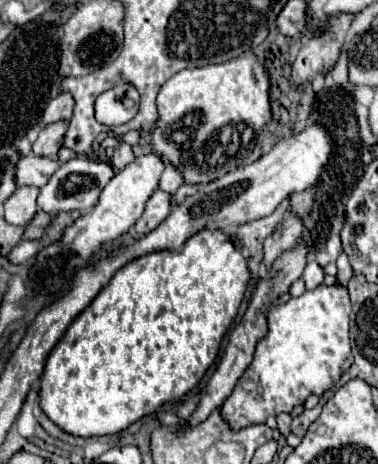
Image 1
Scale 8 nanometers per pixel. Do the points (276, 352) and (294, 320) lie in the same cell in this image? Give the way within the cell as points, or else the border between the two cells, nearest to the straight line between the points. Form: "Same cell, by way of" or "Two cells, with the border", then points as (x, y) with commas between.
Same cell, by way of (290, 342)

